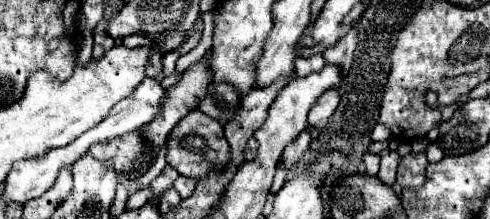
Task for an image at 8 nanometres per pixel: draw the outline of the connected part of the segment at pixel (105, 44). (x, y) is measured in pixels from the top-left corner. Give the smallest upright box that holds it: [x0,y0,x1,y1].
[94,20,116,61]

